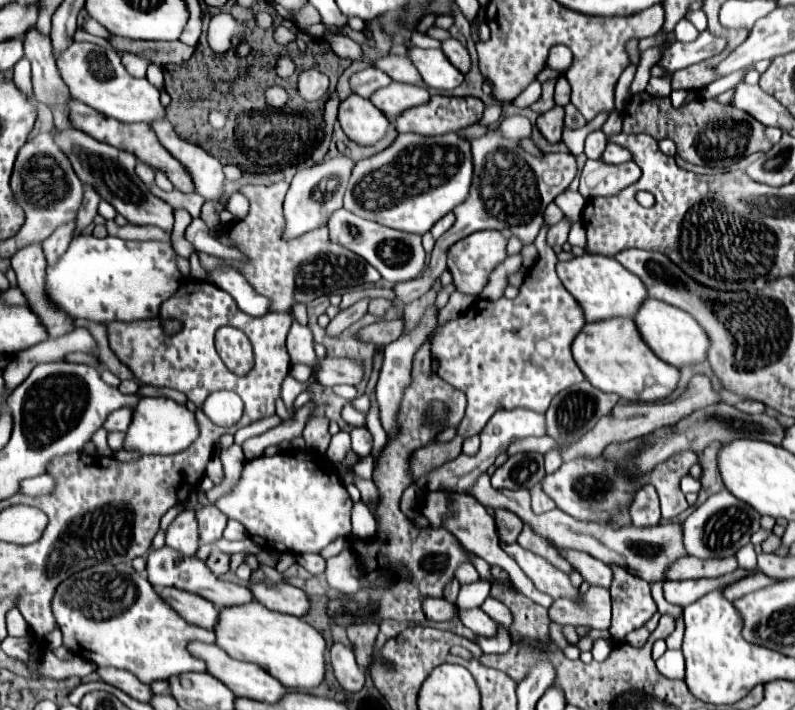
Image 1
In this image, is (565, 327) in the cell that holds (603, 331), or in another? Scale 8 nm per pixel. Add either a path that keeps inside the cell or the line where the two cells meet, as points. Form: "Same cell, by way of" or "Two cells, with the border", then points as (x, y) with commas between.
Two cells, with the border (586, 322), (570, 346), (573, 359), (583, 372), (586, 380)

